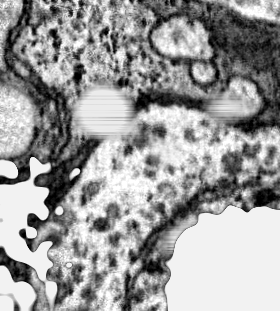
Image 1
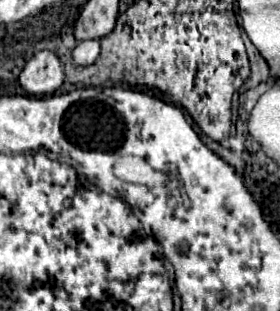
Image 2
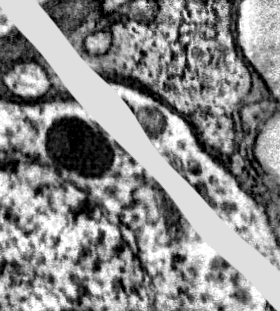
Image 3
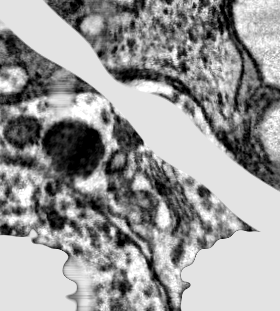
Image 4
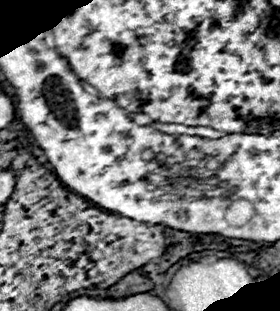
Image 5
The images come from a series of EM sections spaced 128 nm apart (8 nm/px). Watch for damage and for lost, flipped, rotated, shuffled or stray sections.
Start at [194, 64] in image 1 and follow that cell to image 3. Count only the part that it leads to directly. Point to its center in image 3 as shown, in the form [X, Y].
[98, 43]

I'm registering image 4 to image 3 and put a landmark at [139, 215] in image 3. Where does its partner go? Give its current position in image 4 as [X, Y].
[134, 215]

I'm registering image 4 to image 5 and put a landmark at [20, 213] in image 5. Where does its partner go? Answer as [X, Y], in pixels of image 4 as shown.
[134, 10]

